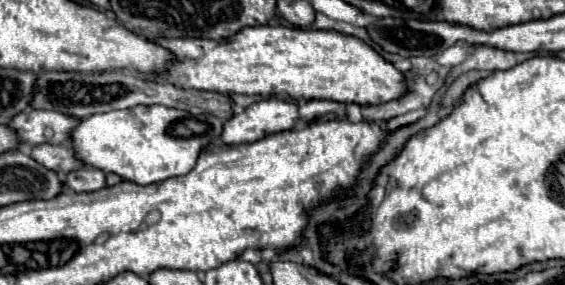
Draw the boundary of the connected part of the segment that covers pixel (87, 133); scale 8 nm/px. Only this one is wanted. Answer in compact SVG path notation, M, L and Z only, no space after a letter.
M134 106L82 118L70 132L74 156L86 166L114 172L122 180L154 184L172 176L188 174L200 150L210 142L204 136L218 136L222 120L212 114L192 114L166 106Z

